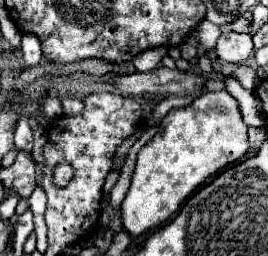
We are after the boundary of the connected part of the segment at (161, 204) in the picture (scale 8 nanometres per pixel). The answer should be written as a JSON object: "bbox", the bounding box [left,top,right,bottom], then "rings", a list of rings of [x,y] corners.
{"bbox":[122,91,248,235],"rings":[[[226,91],[204,93],[182,109],[172,109],[160,123],[156,135],[140,149],[132,185],[122,201],[124,229],[140,235],[170,221],[188,195],[208,177],[248,151],[248,127],[238,109],[238,101]]]}

